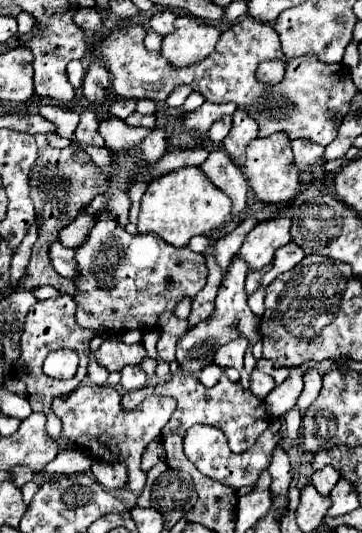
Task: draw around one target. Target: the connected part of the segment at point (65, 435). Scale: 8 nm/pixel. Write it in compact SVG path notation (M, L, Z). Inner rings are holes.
M81 385L73 393L57 397L53 401L53 411L63 423L61 441L81 445L97 461L125 463L129 469L129 485L123 491L135 495L143 491L147 479L147 475L139 467L141 455L147 443L159 437L161 429L171 419L175 407L177 401L173 401L171 397L151 395L143 403L139 403L133 411L125 411L121 409L121 395L113 387L97 387L97 385Z

